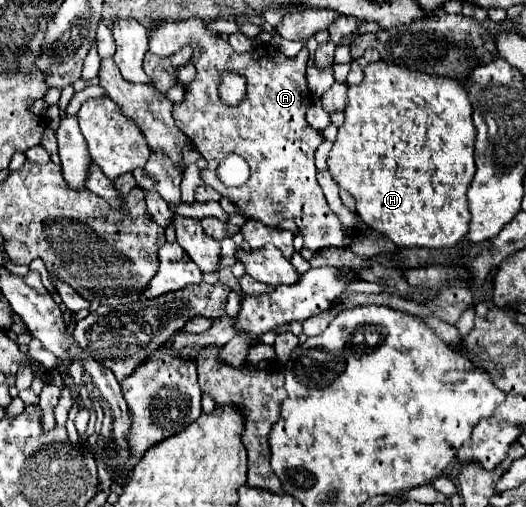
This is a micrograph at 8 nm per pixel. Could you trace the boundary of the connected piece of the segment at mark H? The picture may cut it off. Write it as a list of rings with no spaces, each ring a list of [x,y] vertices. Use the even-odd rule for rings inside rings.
[[[376,61],[364,67],[364,81],[360,85],[350,85],[348,87],[348,103],[344,109],[344,125],[338,129],[338,137],[334,141],[332,151],[328,153],[328,169],[336,183],[346,189],[354,199],[356,199],[356,213],[360,219],[374,231],[386,235],[388,239],[394,241],[398,247],[408,247],[408,245],[420,245],[426,249],[444,249],[444,247],[456,247],[464,235],[468,233],[468,201],[464,201],[464,193],[476,173],[474,165],[474,141],[476,141],[476,129],[472,123],[472,105],[468,101],[466,89],[462,83],[456,83],[452,77],[438,77],[438,75],[426,75],[420,71],[410,71],[398,65],[388,65],[384,61]]]

